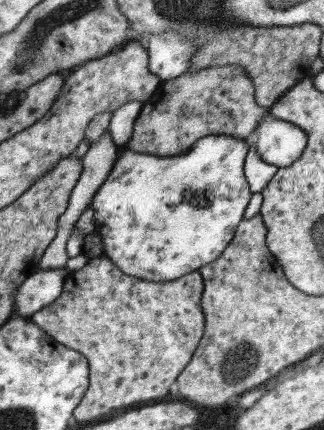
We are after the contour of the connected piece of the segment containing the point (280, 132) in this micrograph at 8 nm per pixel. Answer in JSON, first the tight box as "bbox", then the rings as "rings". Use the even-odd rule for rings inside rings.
{"bbox":[247,114,307,168],"rings":[[[270,114],[257,124],[255,137],[247,140],[249,145],[254,143],[261,161],[282,168],[299,159],[307,146],[307,138],[307,133],[300,127]]]}

